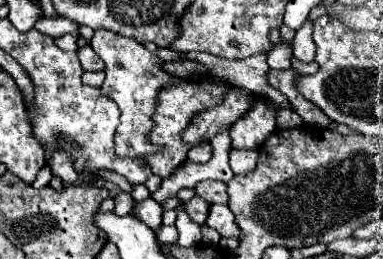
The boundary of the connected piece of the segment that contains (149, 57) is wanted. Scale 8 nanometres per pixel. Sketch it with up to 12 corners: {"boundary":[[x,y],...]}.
{"boundary":[[112,31],[90,47],[106,63],[102,91],[122,111],[116,153],[152,153],[156,91],[178,79],[156,53]]}

